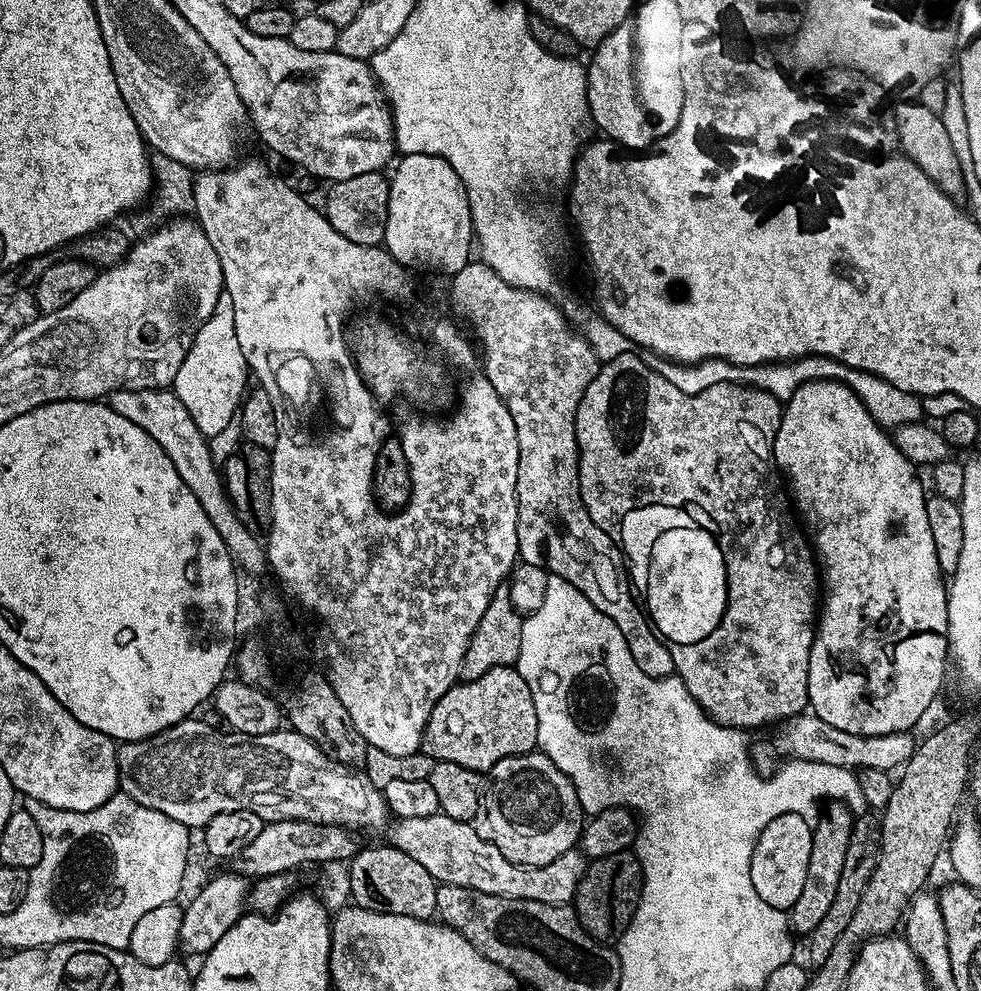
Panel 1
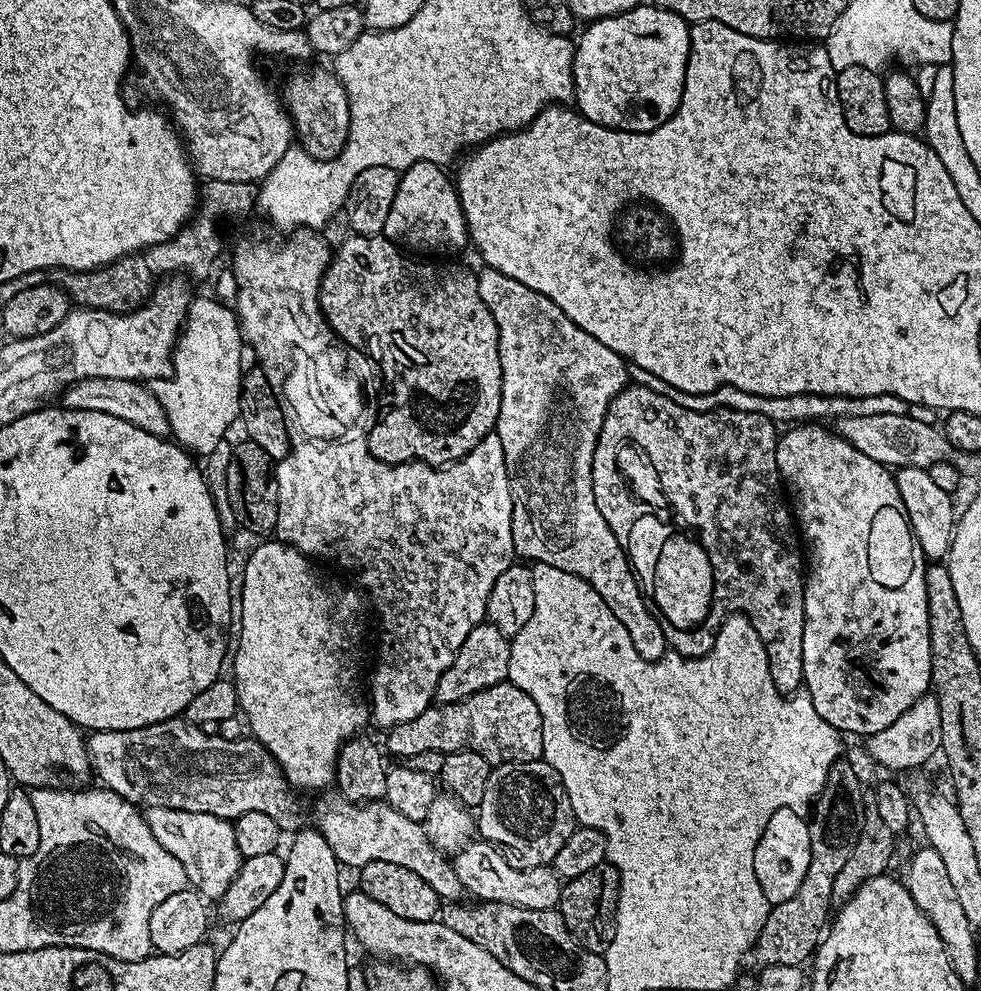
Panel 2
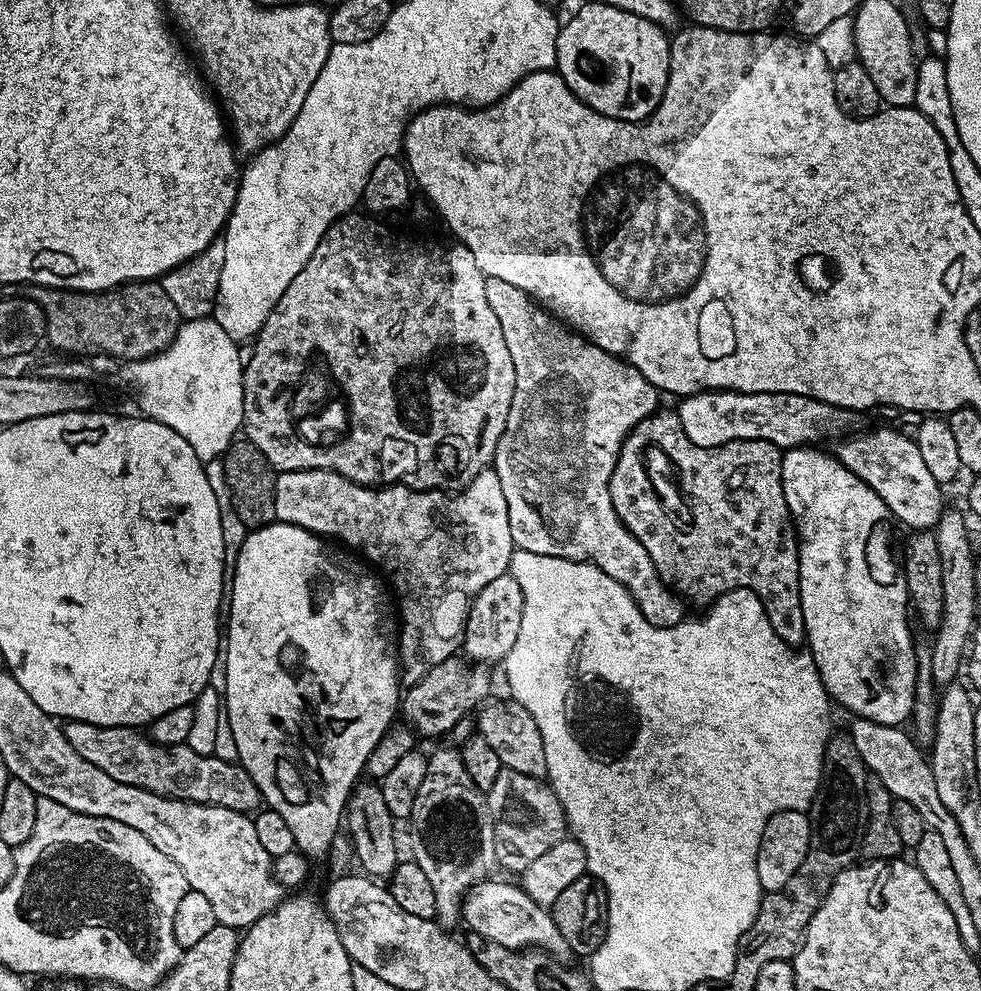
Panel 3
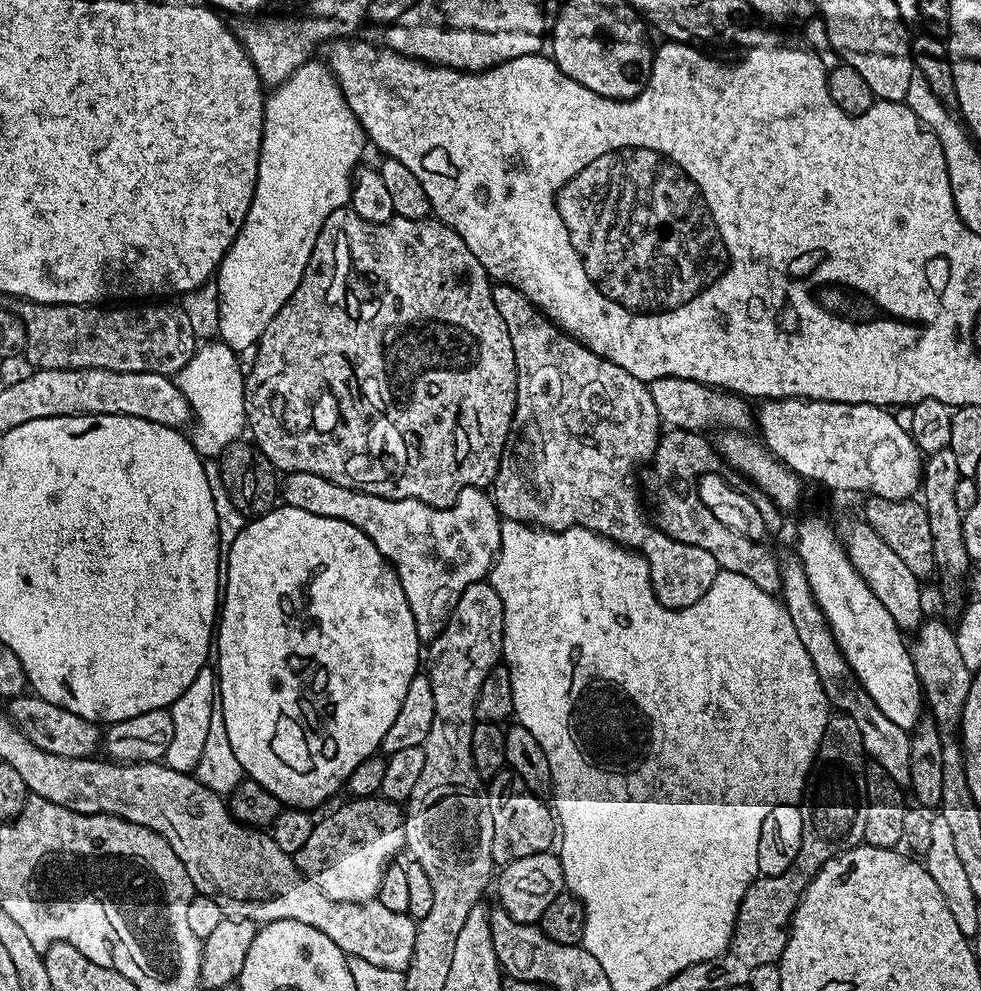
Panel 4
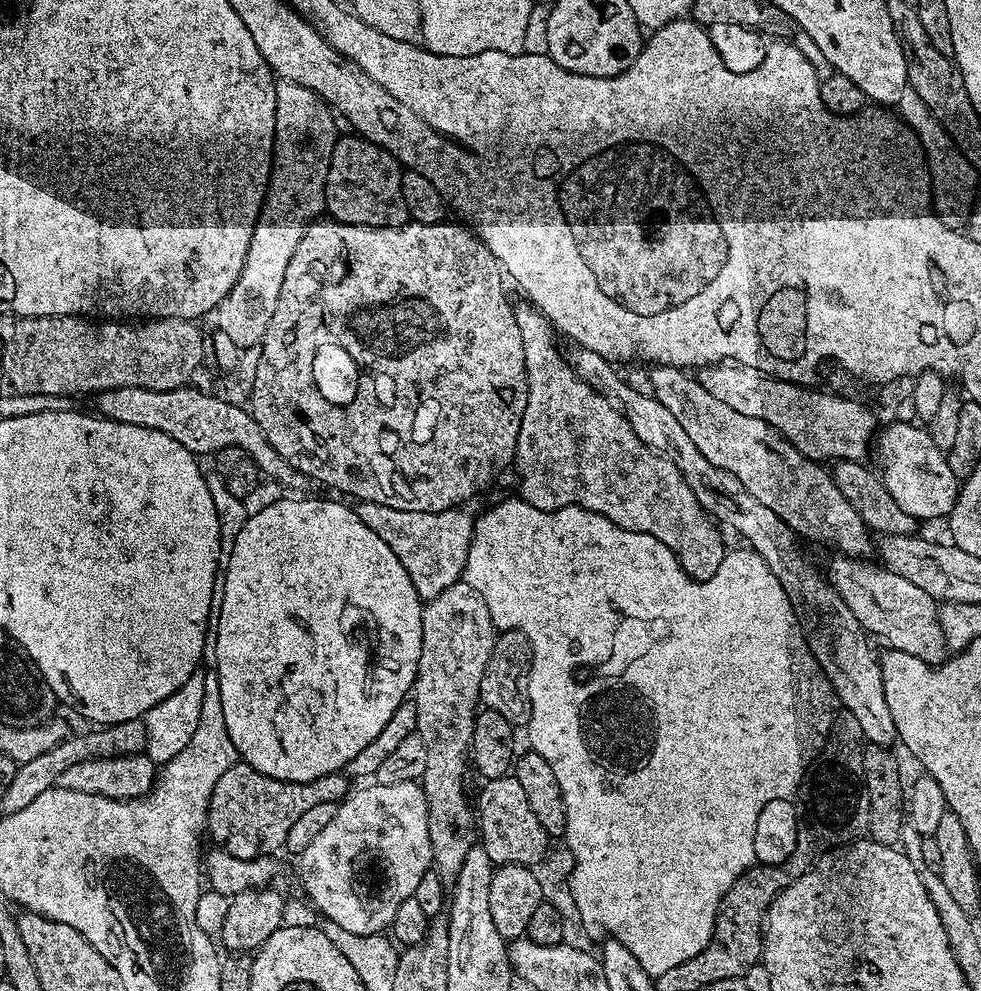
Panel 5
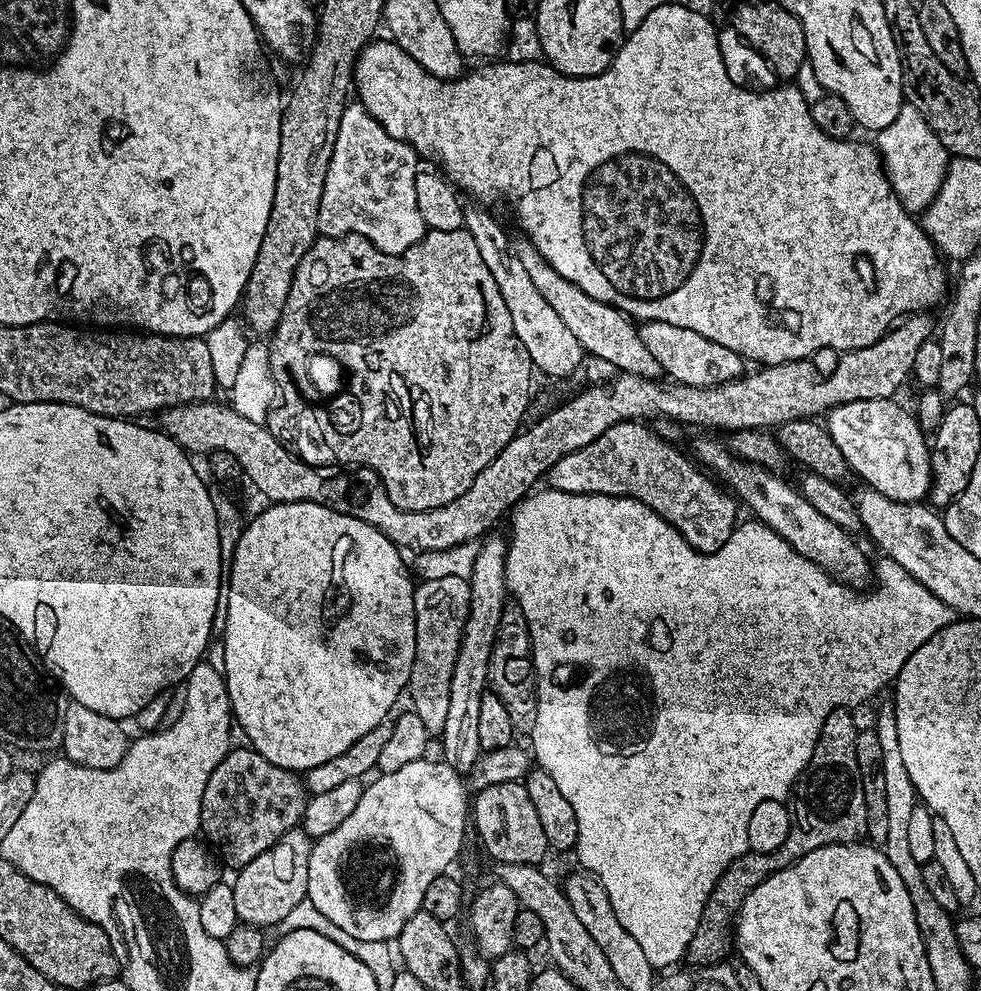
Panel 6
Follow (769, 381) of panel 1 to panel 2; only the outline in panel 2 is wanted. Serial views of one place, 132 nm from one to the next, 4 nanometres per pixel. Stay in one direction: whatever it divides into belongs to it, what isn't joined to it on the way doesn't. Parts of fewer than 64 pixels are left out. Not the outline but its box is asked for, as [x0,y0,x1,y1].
[702,387,938,426]

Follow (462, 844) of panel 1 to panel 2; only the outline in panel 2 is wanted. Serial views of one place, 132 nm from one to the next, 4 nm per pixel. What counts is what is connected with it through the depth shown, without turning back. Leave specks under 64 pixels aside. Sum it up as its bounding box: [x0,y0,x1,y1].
[454,842,562,910]

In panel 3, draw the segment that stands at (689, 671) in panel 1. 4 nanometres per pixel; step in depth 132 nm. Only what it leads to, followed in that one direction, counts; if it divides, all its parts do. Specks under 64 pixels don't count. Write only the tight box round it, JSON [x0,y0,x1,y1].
[610,410,806,646]

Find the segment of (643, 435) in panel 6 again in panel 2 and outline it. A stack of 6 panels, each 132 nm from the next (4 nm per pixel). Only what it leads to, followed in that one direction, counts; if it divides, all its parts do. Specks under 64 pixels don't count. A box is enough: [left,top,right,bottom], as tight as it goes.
[476,267,666,661]

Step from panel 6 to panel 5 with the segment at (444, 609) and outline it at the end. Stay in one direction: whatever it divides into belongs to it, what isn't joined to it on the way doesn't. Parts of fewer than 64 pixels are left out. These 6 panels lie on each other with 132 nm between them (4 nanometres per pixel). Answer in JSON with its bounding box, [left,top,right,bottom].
[414,582,498,878]

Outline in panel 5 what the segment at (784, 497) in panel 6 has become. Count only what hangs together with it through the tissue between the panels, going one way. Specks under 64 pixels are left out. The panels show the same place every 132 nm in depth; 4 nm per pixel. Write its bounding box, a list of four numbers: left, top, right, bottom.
[826,554,950,664]

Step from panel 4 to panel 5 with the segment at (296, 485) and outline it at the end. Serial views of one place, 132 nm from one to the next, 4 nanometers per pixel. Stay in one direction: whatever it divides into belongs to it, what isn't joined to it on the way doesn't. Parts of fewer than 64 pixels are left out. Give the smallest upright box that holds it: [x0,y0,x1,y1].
[355,500,474,602]

